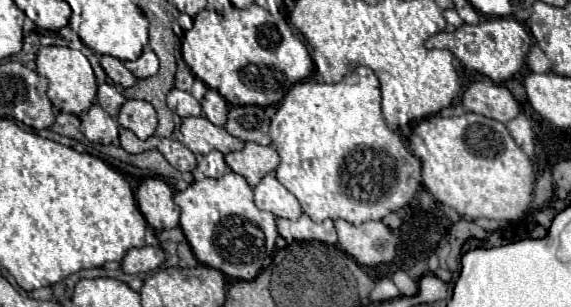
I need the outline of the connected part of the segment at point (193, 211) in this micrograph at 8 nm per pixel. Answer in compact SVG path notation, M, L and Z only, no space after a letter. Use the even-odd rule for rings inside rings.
M227 172L221 178L203 178L189 184L187 190L175 192L173 200L181 208L181 230L201 264L237 280L253 280L269 266L277 240L275 216L253 204L253 188L243 176Z

